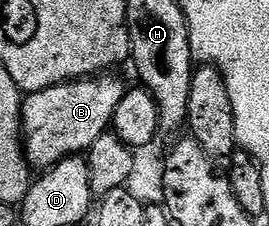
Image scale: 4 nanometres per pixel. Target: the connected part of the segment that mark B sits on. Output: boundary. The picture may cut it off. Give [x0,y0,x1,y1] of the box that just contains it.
[21,74,129,170]

